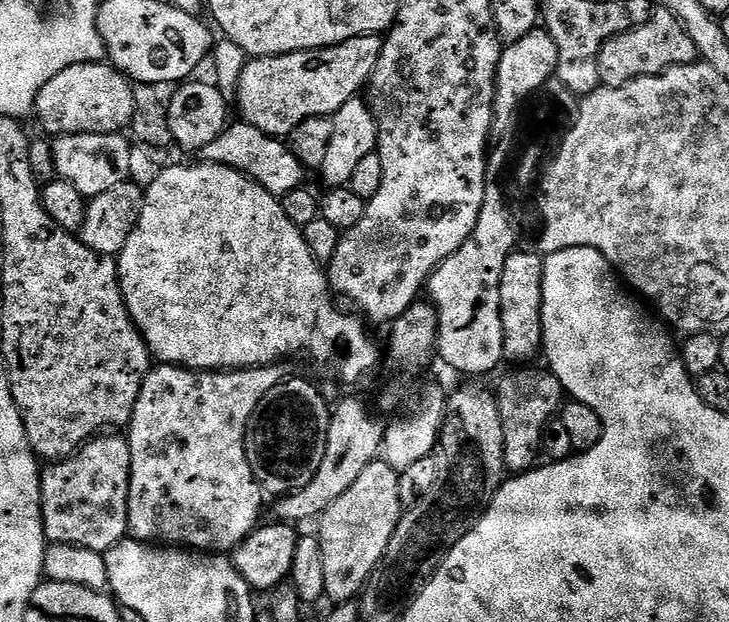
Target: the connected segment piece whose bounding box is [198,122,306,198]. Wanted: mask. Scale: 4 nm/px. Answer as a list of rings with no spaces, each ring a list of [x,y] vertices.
[[[243,122],[229,123],[207,146],[199,149],[199,159],[210,164],[221,164],[238,170],[254,182],[258,182],[266,191],[277,198],[290,194],[290,190],[305,187],[306,169],[288,148],[283,139],[266,134],[254,126]]]

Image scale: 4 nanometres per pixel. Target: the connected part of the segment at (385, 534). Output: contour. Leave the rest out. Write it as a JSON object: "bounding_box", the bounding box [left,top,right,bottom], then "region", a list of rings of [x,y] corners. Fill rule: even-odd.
{"bounding_box":[318,458,402,605],"region":[[[378,458],[362,470],[362,475],[346,489],[346,494],[334,498],[330,506],[318,518],[320,531],[323,577],[325,579],[324,595],[332,599],[333,605],[355,601],[368,580],[372,571],[382,562],[390,538],[402,515],[402,505],[398,498],[399,471]]]}

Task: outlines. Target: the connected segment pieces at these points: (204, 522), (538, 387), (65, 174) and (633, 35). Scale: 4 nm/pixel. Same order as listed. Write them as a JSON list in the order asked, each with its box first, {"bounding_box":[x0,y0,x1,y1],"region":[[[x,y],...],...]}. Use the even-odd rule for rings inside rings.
[{"bounding_box":[126,363,286,554],"region":[[[157,363],[146,374],[138,402],[132,411],[132,422],[127,425],[126,439],[130,446],[130,494],[128,495],[128,530],[133,540],[155,542],[160,546],[179,546],[185,550],[199,550],[205,554],[228,554],[255,532],[261,523],[260,511],[264,508],[265,493],[252,473],[250,462],[246,458],[246,430],[258,402],[286,379],[280,364],[270,364],[267,368],[238,368],[235,370],[193,370],[180,368],[176,364]]]},{"bounding_box":[494,366,566,474],"region":[[[516,366],[500,380],[500,385],[495,385],[494,391],[498,402],[498,414],[502,418],[502,442],[504,443],[504,467],[509,473],[519,474],[531,472],[537,467],[538,457],[541,455],[540,443],[546,426],[561,411],[566,400],[566,393],[558,378],[547,367]]]},{"bounding_box":[52,132,133,198],"region":[[[107,132],[106,134],[70,134],[69,136],[55,137],[52,140],[52,149],[54,150],[54,166],[56,167],[57,177],[70,182],[70,186],[74,186],[74,190],[78,190],[86,198],[106,194],[106,190],[125,183],[131,177],[128,175],[132,172],[133,145],[130,140],[130,145],[128,145],[127,139],[129,140],[127,135],[114,132]]]},{"bounding_box":[598,8,697,88],"region":[[[657,8],[642,26],[610,38],[610,42],[602,46],[598,54],[598,78],[605,88],[626,86],[626,82],[639,76],[657,76],[674,66],[695,64],[697,60],[694,38],[686,34],[682,22],[678,22],[670,10]]]}]

